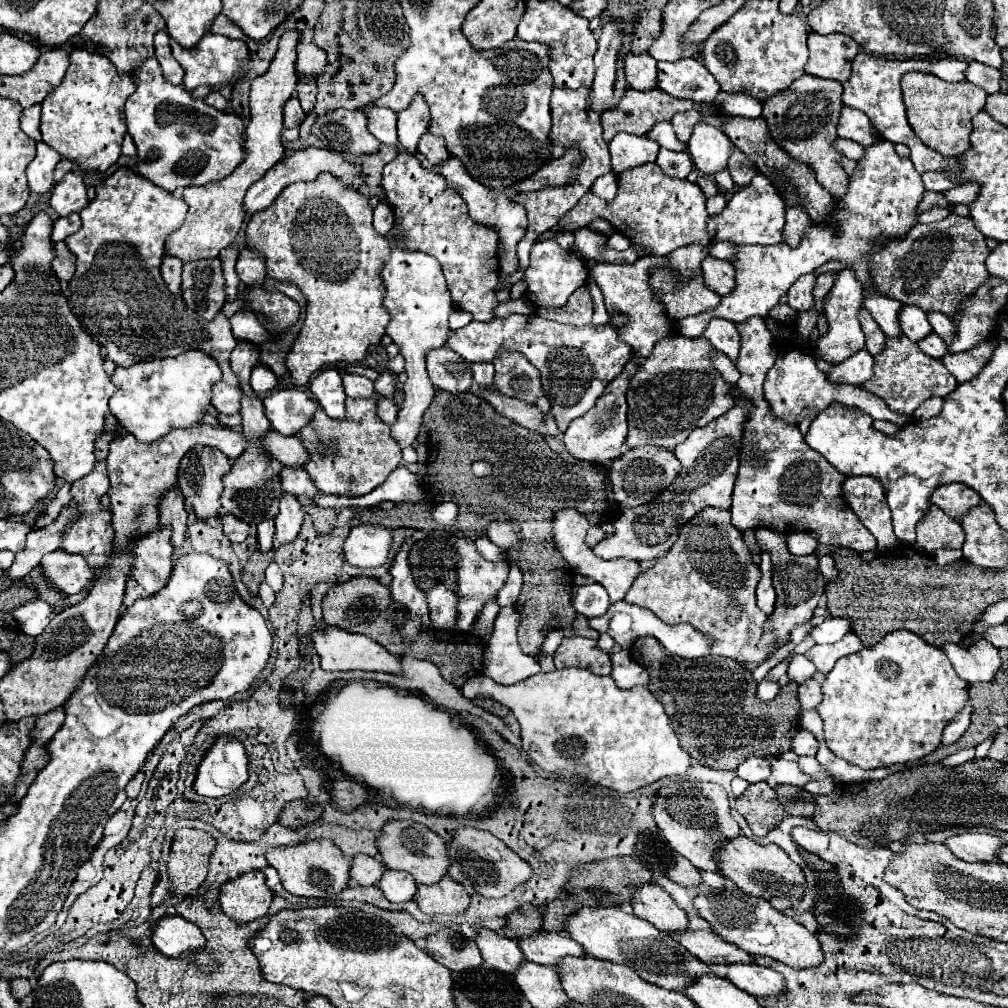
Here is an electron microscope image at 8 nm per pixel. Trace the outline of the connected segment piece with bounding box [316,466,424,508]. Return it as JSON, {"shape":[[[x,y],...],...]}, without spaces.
{"shape":[[[398,466],[392,470],[392,474],[386,478],[384,484],[380,484],[376,490],[372,490],[366,496],[356,498],[334,498],[332,494],[318,494],[316,506],[320,508],[370,508],[380,502],[392,500],[392,502],[404,502],[404,500],[422,500],[422,488],[416,474],[412,474],[406,466]]]}

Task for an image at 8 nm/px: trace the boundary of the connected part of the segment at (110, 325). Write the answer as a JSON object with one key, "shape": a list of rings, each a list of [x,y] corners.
{"shape":[[[128,168],[116,170],[96,186],[96,198],[80,212],[82,228],[64,240],[76,254],[76,272],[70,282],[70,290],[78,292],[74,312],[84,316],[86,328],[104,346],[106,358],[118,366],[190,348],[208,350],[224,372],[224,378],[212,388],[212,404],[220,414],[232,416],[240,412],[242,388],[230,368],[230,352],[236,340],[228,318],[222,312],[212,322],[196,316],[194,310],[172,296],[160,276],[164,242],[182,226],[186,212],[188,206],[182,198],[174,198]]]}

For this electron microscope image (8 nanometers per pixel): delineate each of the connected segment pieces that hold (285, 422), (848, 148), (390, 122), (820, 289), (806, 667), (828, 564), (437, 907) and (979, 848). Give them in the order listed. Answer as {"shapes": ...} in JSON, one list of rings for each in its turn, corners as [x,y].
{"shapes":[[[[298,388],[278,390],[264,398],[264,412],[272,428],[284,436],[294,436],[310,424],[316,408],[318,402]]],[[[836,138],[836,148],[842,152],[842,154],[846,154],[848,158],[852,158],[852,160],[862,160],[862,156],[864,156],[864,148],[858,144],[858,142],[848,142],[848,140],[844,140],[844,138]]],[[[364,106],[362,112],[368,118],[368,128],[372,130],[372,134],[388,146],[398,146],[398,132],[396,132],[396,112],[388,110],[388,108],[380,108],[380,106]]],[[[824,273],[818,276],[816,284],[813,290],[813,296],[817,303],[815,303],[816,309],[821,314],[823,310],[822,300],[826,294],[830,291],[836,280],[837,273]]],[[[790,652],[788,658],[786,658],[786,662],[788,662],[788,678],[792,682],[796,682],[796,684],[800,684],[800,682],[816,676],[816,674],[812,674],[812,662],[804,654]]],[[[824,554],[818,558],[820,562],[820,572],[824,574],[824,580],[830,582],[832,578],[836,578],[836,562],[834,562],[834,556],[832,554]]],[[[446,876],[436,886],[418,886],[416,902],[426,916],[458,916],[470,906],[470,892]]],[[[960,834],[946,840],[946,846],[966,862],[996,862],[1006,842],[994,834]]]]}

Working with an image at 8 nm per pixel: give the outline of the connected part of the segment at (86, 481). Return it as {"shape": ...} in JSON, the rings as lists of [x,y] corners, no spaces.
{"shape":[[[102,434],[100,438],[96,438],[96,464],[94,464],[94,470],[90,474],[86,474],[84,478],[72,482],[72,496],[74,496],[74,502],[80,506],[80,520],[74,522],[72,526],[66,528],[66,534],[64,534],[64,540],[62,540],[62,548],[68,550],[68,552],[80,552],[86,556],[88,564],[96,570],[96,574],[100,574],[100,570],[108,564],[108,556],[112,554],[112,538],[114,538],[114,532],[112,532],[112,524],[110,524],[110,510],[104,510],[100,506],[100,498],[106,494],[108,490],[108,472],[106,472],[106,454],[108,454],[108,444],[112,442],[114,436],[106,436]]]}

